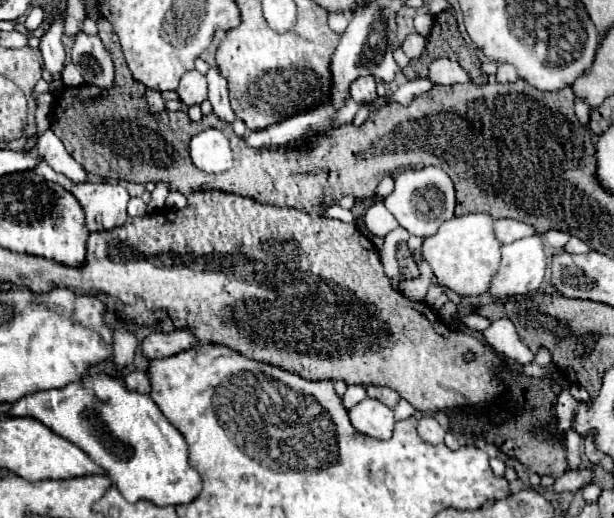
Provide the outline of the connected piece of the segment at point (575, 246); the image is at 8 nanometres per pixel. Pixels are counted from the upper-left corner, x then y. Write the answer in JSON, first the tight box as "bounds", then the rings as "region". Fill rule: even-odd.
{"bounds":[564,238,590,254],"region":[[[570,238],[570,242],[564,246],[564,250],[566,252],[570,252],[570,254],[588,254],[590,252],[590,248],[580,240],[580,238]]]}

